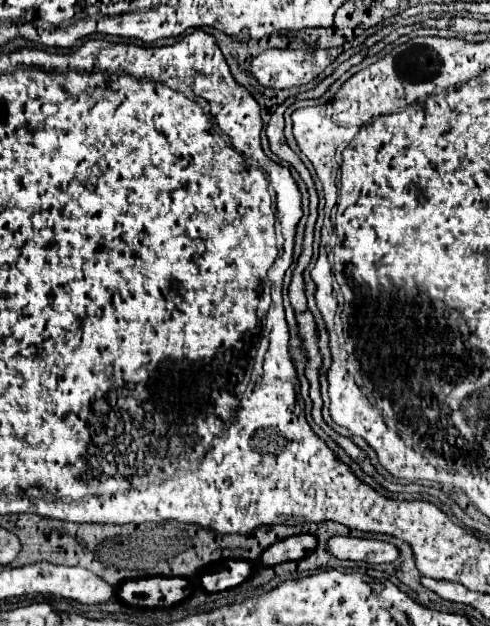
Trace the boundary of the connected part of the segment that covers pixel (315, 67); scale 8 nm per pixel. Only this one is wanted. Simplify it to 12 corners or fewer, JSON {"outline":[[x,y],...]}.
{"outline":[[343,47],[267,49],[251,71],[263,87],[307,85]]}

